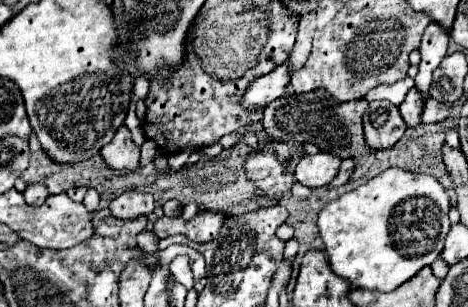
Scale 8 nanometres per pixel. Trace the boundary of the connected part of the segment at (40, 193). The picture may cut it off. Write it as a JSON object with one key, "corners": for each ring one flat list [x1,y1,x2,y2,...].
{"corners":[[29,184,27,190,23,192,23,196,25,196,25,202,27,204,39,206,39,204,45,202,45,198,49,196,49,192,47,192,47,188,43,184]]}

